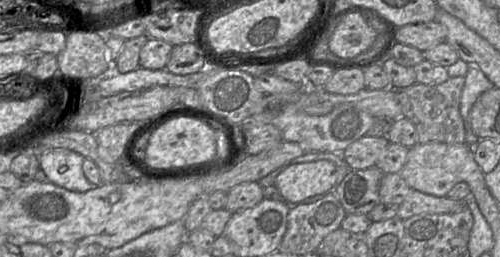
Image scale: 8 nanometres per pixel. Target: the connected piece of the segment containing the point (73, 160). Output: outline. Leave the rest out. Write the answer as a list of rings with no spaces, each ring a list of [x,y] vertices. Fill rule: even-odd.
[[[68,149],[49,150],[39,155],[39,166],[50,183],[72,192],[87,192],[96,186],[85,177],[82,169],[84,157]]]

